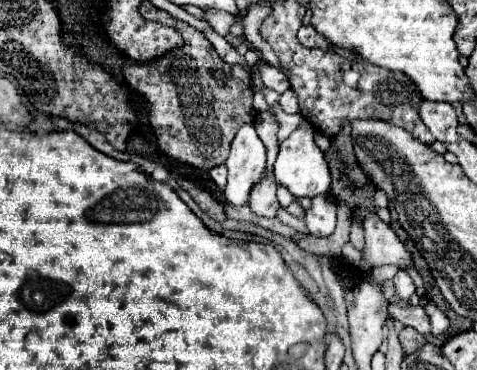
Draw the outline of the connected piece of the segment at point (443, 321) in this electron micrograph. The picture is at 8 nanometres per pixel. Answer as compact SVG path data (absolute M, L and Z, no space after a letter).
M427 302L423 308L425 308L425 312L431 320L431 334L435 334L435 336L443 334L449 328L449 318L437 306L433 306L431 302Z

